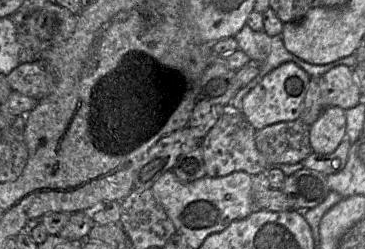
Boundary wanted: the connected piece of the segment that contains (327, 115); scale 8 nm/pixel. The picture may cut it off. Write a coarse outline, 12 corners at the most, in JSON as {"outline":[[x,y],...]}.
{"outline":[[326,107],[309,126],[312,153],[334,152],[346,135],[346,115]]}

